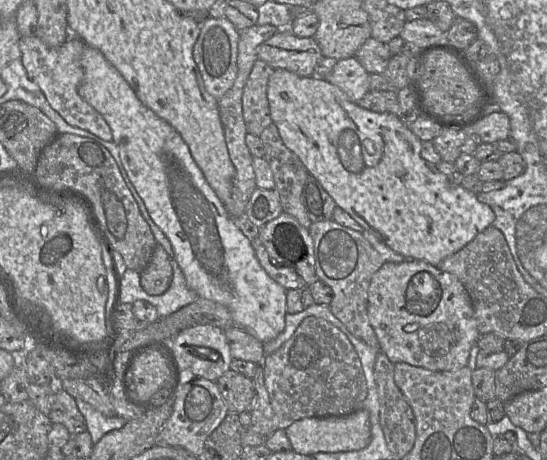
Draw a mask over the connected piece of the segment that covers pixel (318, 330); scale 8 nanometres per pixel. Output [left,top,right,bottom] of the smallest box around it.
[262,316,368,429]

